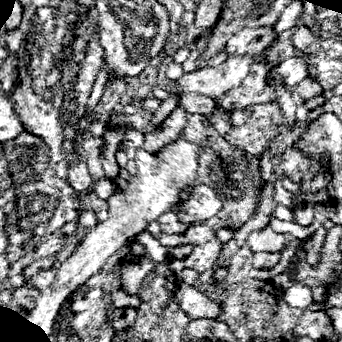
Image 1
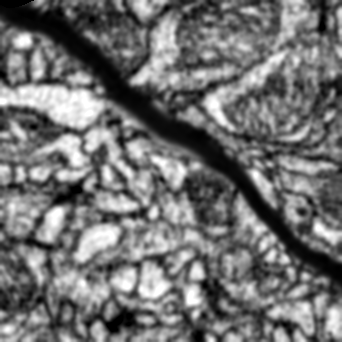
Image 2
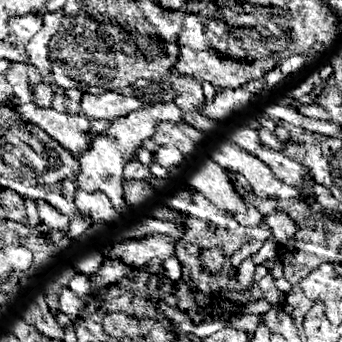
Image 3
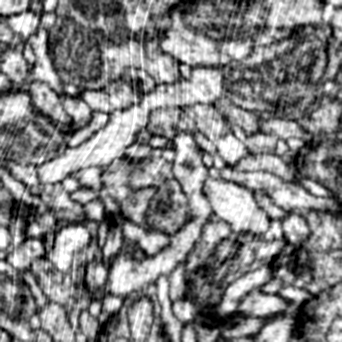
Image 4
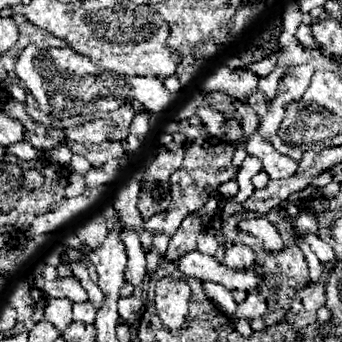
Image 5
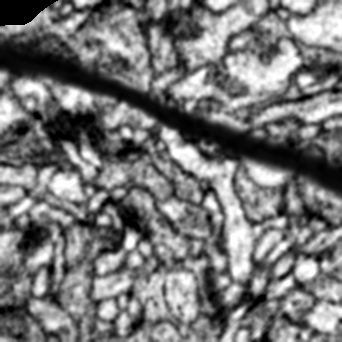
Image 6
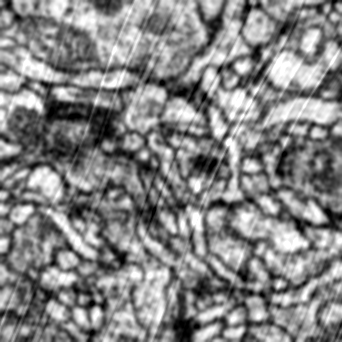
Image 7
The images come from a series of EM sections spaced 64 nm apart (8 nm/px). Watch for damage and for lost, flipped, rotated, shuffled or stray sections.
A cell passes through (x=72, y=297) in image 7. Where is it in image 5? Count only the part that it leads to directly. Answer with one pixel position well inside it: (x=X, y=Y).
(x=255, y=307)

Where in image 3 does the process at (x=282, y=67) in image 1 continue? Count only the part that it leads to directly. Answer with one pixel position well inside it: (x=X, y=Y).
(x=283, y=227)

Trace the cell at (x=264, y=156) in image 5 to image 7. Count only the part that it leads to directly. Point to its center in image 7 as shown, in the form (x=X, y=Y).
(x=44, y=179)

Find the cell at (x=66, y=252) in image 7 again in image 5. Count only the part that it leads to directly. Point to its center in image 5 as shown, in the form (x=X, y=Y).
(x=238, y=256)

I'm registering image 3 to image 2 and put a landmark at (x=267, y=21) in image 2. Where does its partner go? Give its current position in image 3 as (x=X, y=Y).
(x=287, y=28)

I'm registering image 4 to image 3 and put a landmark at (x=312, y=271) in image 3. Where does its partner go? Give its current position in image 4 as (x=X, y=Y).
(x=337, y=282)

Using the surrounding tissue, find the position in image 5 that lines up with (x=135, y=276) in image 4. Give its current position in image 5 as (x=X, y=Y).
(x=178, y=262)

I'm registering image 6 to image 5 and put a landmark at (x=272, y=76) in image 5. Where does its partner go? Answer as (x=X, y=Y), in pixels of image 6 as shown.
(x=45, y=92)

